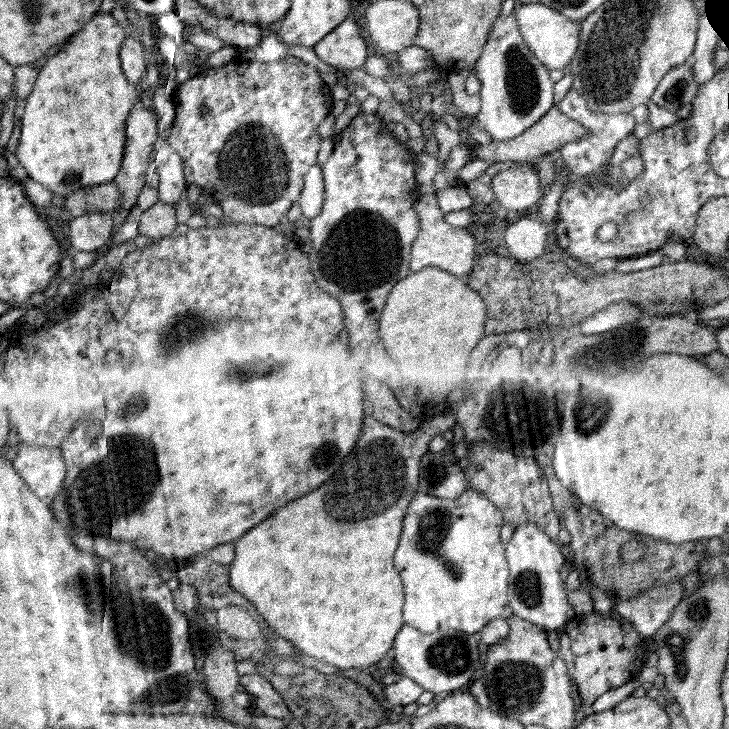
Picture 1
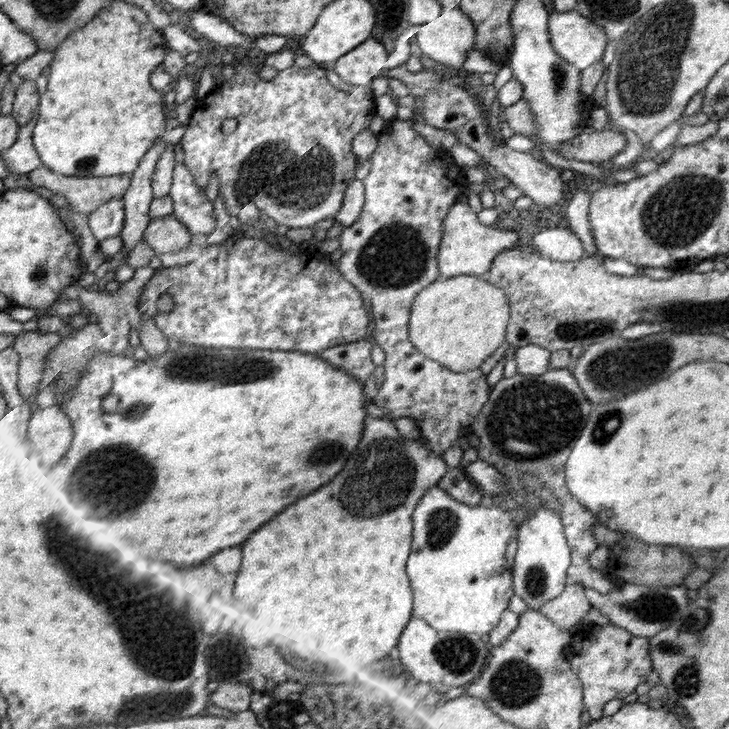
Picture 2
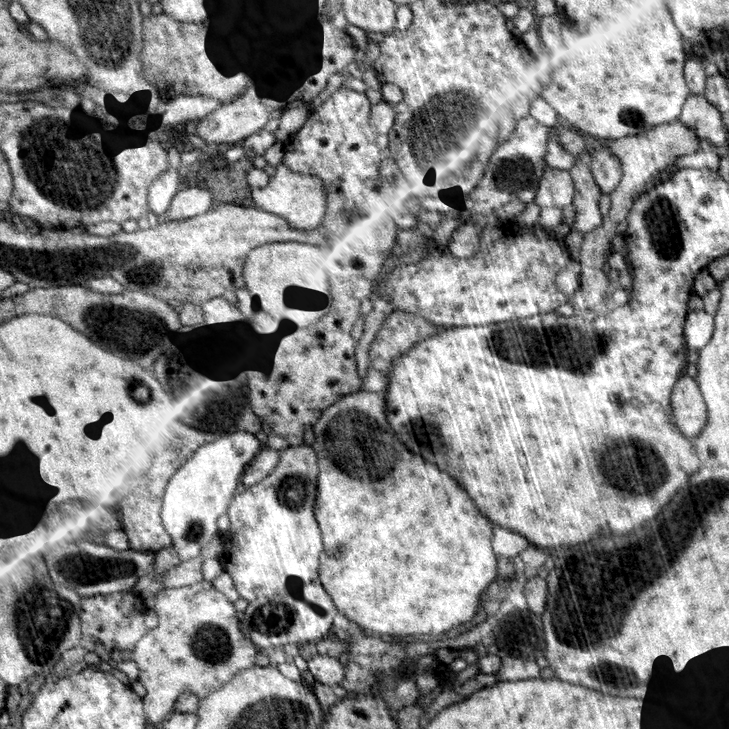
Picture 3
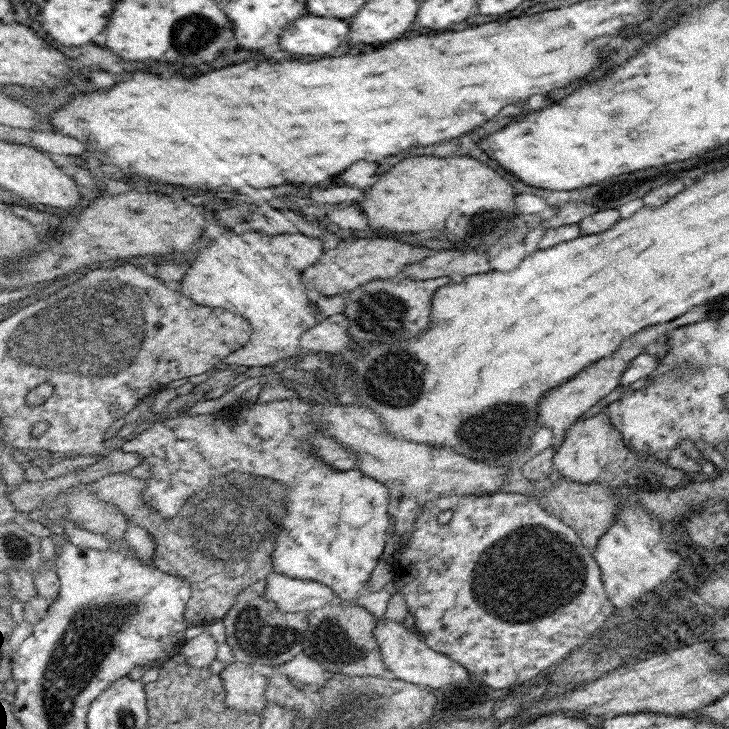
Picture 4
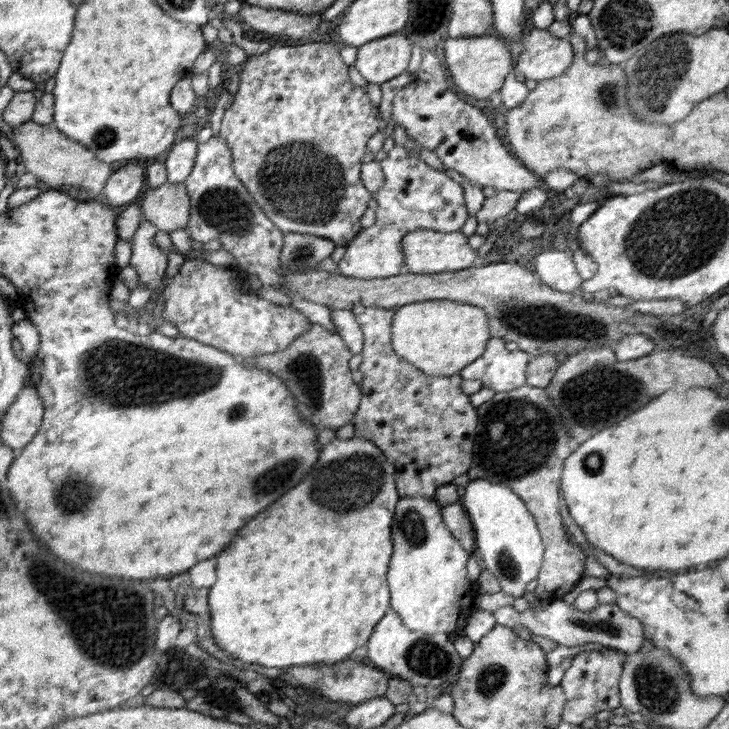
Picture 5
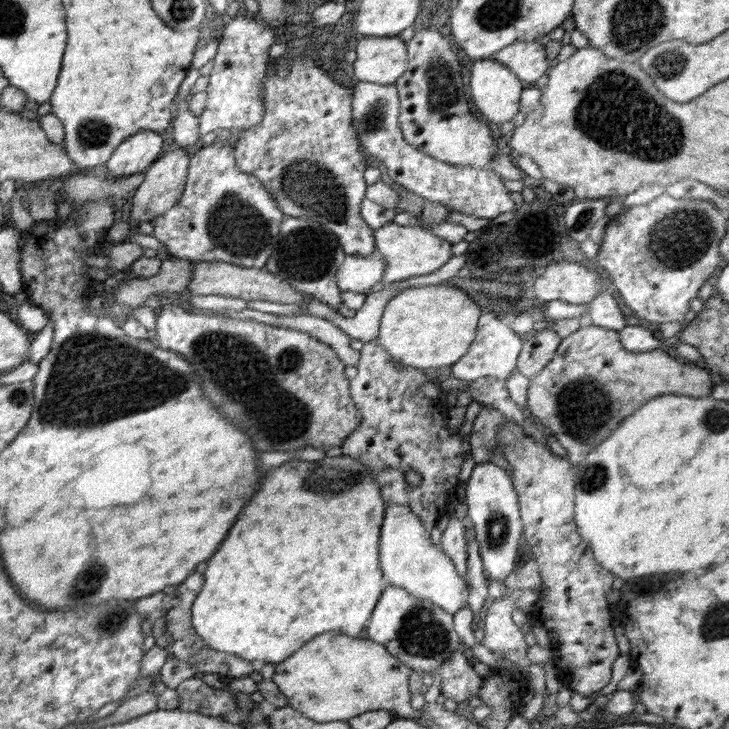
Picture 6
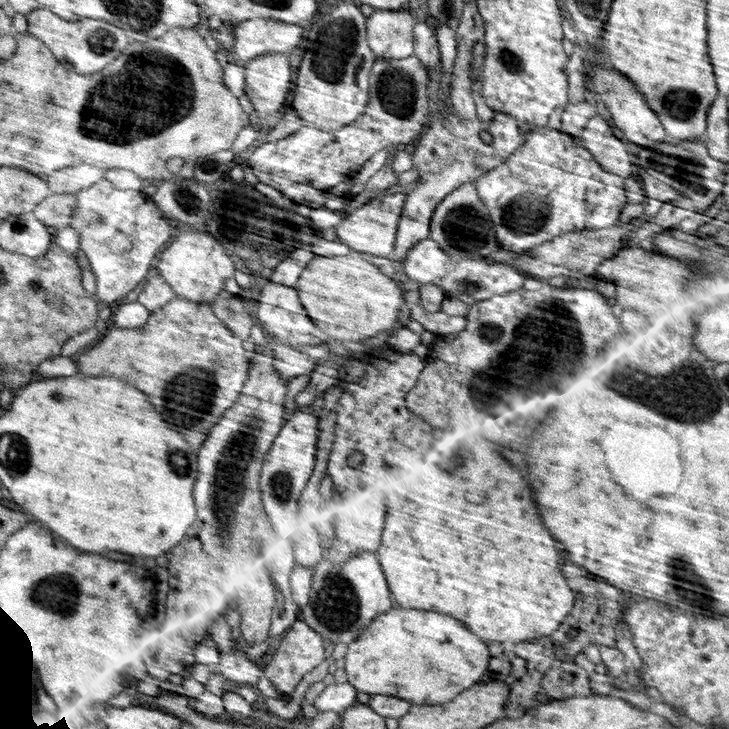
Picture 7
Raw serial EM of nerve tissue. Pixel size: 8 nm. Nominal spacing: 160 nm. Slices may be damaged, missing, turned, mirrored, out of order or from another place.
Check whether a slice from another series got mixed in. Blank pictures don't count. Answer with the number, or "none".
4

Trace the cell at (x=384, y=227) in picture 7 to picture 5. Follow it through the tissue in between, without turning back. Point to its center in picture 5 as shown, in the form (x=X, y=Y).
(x=426, y=252)

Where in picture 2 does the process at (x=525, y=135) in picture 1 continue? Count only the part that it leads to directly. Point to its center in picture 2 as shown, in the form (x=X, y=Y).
(x=594, y=145)

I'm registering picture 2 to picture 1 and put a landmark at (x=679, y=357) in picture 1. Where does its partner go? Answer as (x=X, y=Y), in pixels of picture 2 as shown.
(x=711, y=365)

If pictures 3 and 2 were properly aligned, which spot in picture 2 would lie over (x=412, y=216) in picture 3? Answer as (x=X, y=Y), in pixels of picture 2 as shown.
(x=323, y=245)

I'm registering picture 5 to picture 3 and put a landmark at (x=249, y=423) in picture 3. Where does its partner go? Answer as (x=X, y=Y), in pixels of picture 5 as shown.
(x=469, y=469)

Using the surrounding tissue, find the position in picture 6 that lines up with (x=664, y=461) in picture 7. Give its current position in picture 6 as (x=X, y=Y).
(x=94, y=477)

